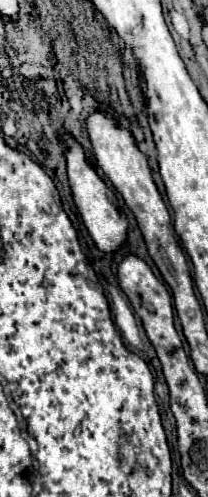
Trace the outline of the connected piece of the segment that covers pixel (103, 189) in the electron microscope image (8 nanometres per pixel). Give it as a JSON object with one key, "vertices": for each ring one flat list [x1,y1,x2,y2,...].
{"vertices":[[63,133,59,137,59,143,63,145,63,155,65,155,65,161,67,161,67,177,69,177,69,187,71,187,71,195,73,195,73,201,75,201,75,207,79,209,81,213,81,219,91,235,91,239,95,241,95,245,105,251,105,253,111,253,115,249,121,247,121,243,125,241,127,237,127,219,119,213,119,209,111,203,109,195,109,187,103,183,103,179,97,175,97,171,87,163,85,159,85,151,83,147,75,141,73,135,69,133]]}

